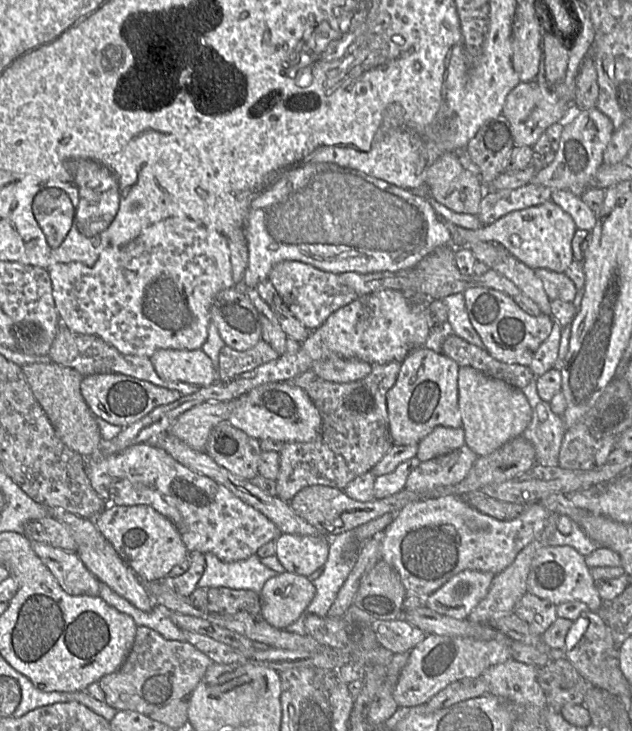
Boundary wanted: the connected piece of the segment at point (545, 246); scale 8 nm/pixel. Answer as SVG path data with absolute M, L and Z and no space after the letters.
M552 199L536 206L512 211L494 223L475 230L455 226L446 220L443 225L447 226L451 234L449 246L462 248L474 241L498 243L533 270L547 268L562 273L573 260L571 242L577 230L575 222L571 215Z

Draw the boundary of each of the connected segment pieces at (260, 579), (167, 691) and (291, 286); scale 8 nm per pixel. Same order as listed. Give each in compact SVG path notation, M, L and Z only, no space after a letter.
M212 553L204 555L205 569L197 588L246 589L260 595L265 582L279 574L262 564L257 554L235 562L221 561Z
M140 626L133 646L115 672L98 681L105 694L104 702L116 710L136 711L144 715L163 708L172 701L187 699L213 661L186 641L167 640L158 632Z
M285 260L277 263L272 268L269 279L292 314L310 331L321 326L333 312L359 297L340 280L339 274L323 271L300 261Z

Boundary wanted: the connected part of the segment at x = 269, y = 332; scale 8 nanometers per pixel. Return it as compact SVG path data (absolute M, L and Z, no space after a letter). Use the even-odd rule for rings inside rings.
M239 283L236 286L248 295L259 314L262 325L262 340L271 345L279 355L285 354L288 336L279 323L271 306L261 298L257 287L247 287L244 286L244 283Z

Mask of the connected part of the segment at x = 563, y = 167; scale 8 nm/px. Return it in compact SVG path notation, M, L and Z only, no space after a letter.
M596 107L575 110L563 122L558 149L553 160L539 167L531 183L540 184L552 190L564 189L581 196L590 187L590 181L603 163L603 154L615 131L611 120Z

